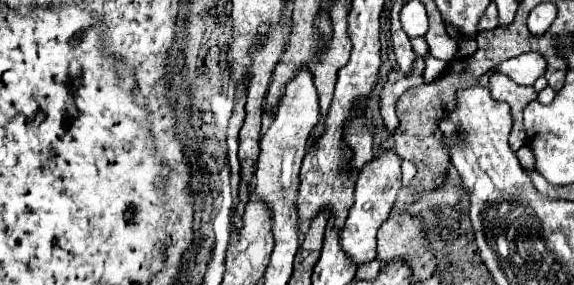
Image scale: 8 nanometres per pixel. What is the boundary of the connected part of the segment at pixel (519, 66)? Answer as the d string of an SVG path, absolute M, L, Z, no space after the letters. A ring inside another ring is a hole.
M525 53L499 65L499 73L507 75L519 85L533 85L545 73L545 69L547 63L539 53Z

